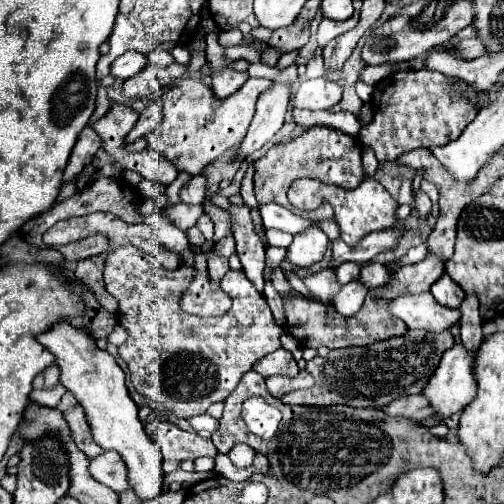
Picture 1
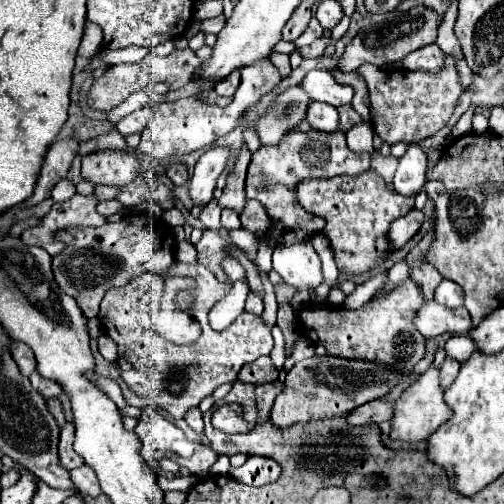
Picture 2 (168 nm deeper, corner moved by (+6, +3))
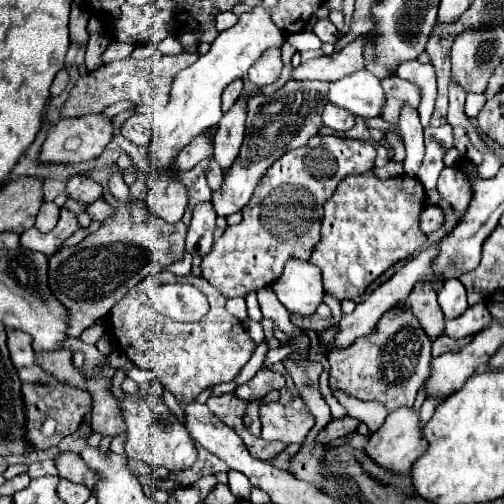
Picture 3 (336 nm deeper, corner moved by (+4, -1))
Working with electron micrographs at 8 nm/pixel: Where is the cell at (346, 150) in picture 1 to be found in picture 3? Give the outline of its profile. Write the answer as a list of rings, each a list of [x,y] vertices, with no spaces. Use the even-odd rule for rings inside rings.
[[[316,134],[312,136],[312,140],[308,140],[306,146],[300,146],[280,156],[280,160],[276,160],[276,164],[272,164],[272,168],[268,168],[268,172],[260,178],[260,184],[256,186],[252,200],[242,208],[244,220],[238,226],[226,228],[226,232],[218,240],[214,240],[214,246],[208,252],[208,256],[202,258],[202,264],[200,264],[202,276],[226,298],[246,296],[246,292],[250,290],[258,290],[262,286],[276,282],[288,258],[308,260],[312,254],[312,248],[320,242],[322,204],[332,196],[338,182],[348,174],[362,174],[372,170],[374,158],[376,158],[376,150],[370,142],[340,138],[332,134]]]

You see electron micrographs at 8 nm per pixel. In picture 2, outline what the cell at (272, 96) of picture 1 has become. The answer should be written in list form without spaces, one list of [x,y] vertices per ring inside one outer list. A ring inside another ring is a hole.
[[[212,148],[200,156],[200,160],[196,162],[196,168],[194,168],[194,176],[190,180],[192,204],[198,204],[204,208],[212,200],[214,188],[216,188],[216,178],[224,170],[226,158],[228,158],[226,148]]]

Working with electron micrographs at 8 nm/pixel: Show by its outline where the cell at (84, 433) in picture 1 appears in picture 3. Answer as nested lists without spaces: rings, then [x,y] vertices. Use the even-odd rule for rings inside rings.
[[[58,452],[54,464],[60,478],[68,478],[70,482],[78,482],[78,484],[86,484],[88,488],[94,488],[96,476],[76,452]]]

